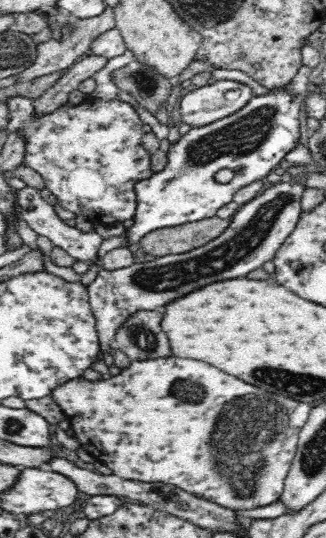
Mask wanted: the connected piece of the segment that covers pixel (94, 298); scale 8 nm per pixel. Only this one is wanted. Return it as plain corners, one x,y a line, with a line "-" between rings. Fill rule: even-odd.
295,178
269,186
259,196
241,205
225,231
200,248
182,254
167,254
128,268
103,270
87,287
89,303
100,337
100,354
112,354
114,333
127,316
140,309
159,310
174,296
182,296
214,280
244,277
251,270
272,261
281,244
292,234
302,216
301,196
305,186

